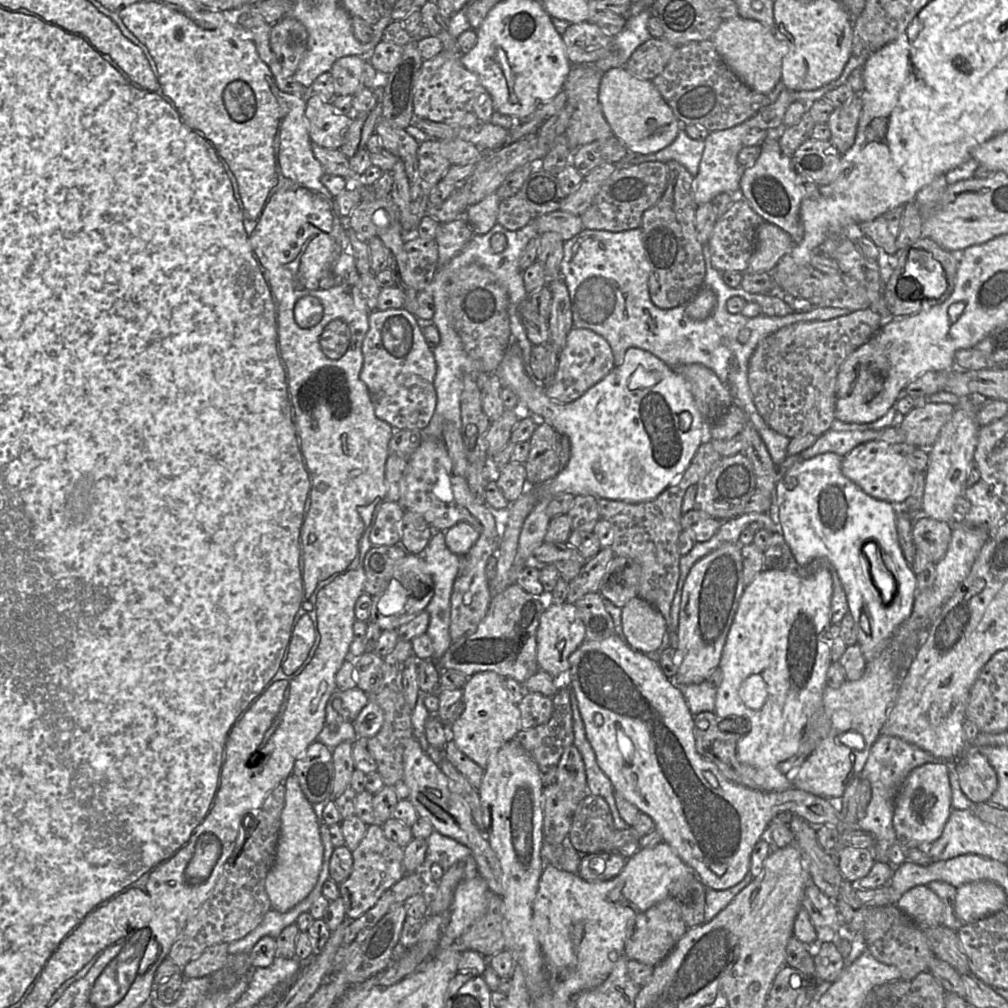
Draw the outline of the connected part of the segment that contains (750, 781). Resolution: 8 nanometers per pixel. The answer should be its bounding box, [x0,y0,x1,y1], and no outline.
[694,712,764,790]

